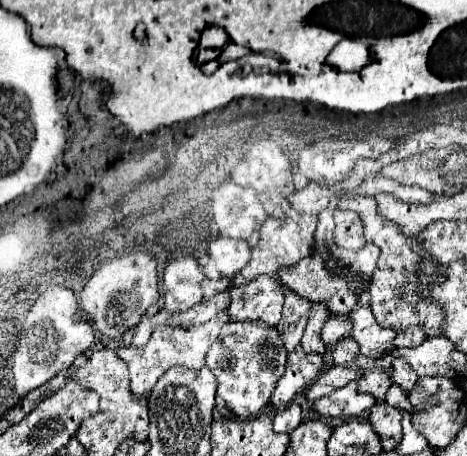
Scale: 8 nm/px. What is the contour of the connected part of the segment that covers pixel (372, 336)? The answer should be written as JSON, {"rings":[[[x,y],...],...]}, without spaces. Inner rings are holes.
{"rings":[[[368,296],[358,300],[358,308],[350,312],[352,318],[352,338],[360,344],[360,352],[370,358],[382,358],[394,350],[394,330],[378,326],[374,314],[368,306]]]}

